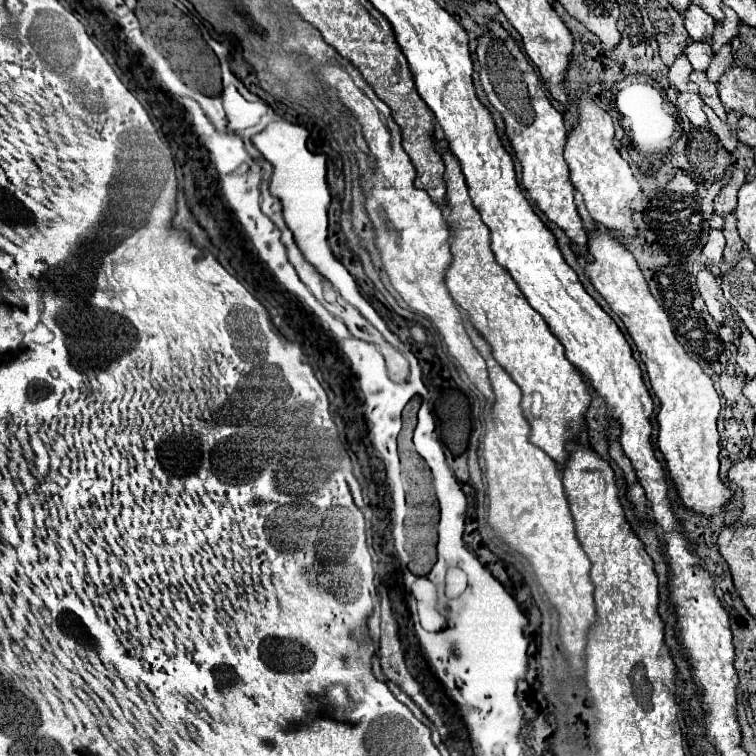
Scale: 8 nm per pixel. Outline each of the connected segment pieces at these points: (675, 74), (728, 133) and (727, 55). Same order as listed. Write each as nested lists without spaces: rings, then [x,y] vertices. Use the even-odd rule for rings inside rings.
[[[680,54],[668,70],[670,86],[674,86],[680,92],[696,92],[696,84],[690,82],[690,72],[692,72],[692,66],[690,66],[688,58],[684,54]]]
[[[704,106],[704,112],[706,112],[706,116],[708,116],[708,122],[710,122],[712,132],[718,136],[718,140],[722,142],[722,146],[724,146],[728,152],[732,152],[732,150],[736,148],[736,144],[738,144],[738,138],[736,138],[736,122],[734,122],[732,118],[728,118],[726,122],[722,122],[722,120],[714,114],[714,110],[708,108],[708,106]]]
[[[726,44],[726,46],[722,46],[722,48],[714,54],[714,58],[712,58],[712,62],[710,62],[708,70],[706,70],[706,76],[708,76],[712,82],[718,82],[720,74],[724,74],[724,70],[728,70],[728,68],[732,68],[732,66],[734,66],[734,58],[732,58],[732,52],[730,52],[730,44]]]

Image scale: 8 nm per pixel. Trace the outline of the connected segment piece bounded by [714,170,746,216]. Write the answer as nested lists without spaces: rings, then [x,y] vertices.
[[[736,170],[732,174],[732,178],[728,180],[728,184],[718,192],[718,196],[714,198],[714,212],[718,216],[726,216],[730,212],[734,212],[736,208],[736,194],[740,190],[740,186],[744,184],[746,180],[746,174],[742,170]]]

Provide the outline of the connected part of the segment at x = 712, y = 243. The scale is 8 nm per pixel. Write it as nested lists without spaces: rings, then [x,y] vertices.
[[[710,230],[708,242],[706,242],[702,252],[710,262],[720,262],[722,260],[722,252],[724,252],[724,234],[722,234],[722,230]]]

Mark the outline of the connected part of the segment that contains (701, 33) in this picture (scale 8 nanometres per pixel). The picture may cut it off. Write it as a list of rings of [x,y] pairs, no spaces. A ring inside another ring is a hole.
[[[690,4],[688,10],[684,12],[684,26],[686,32],[690,34],[692,40],[698,42],[710,42],[712,40],[712,30],[714,30],[714,18],[710,18],[710,14],[706,14],[700,6]]]

